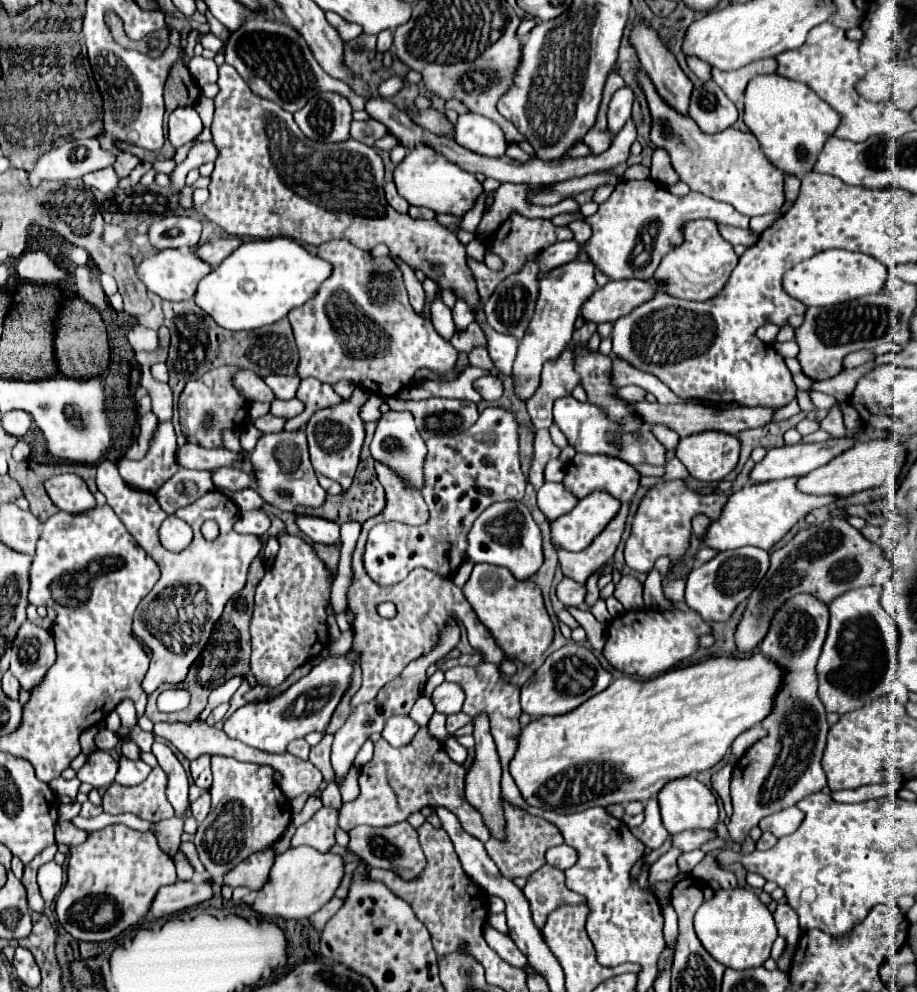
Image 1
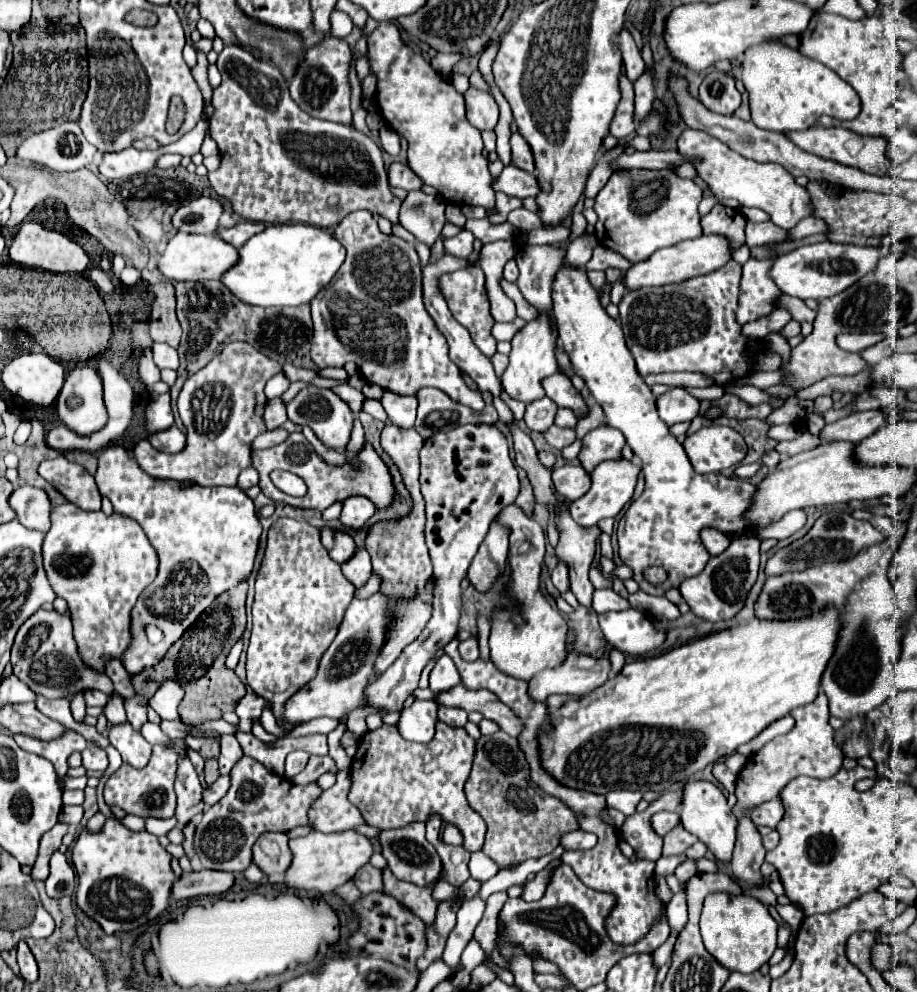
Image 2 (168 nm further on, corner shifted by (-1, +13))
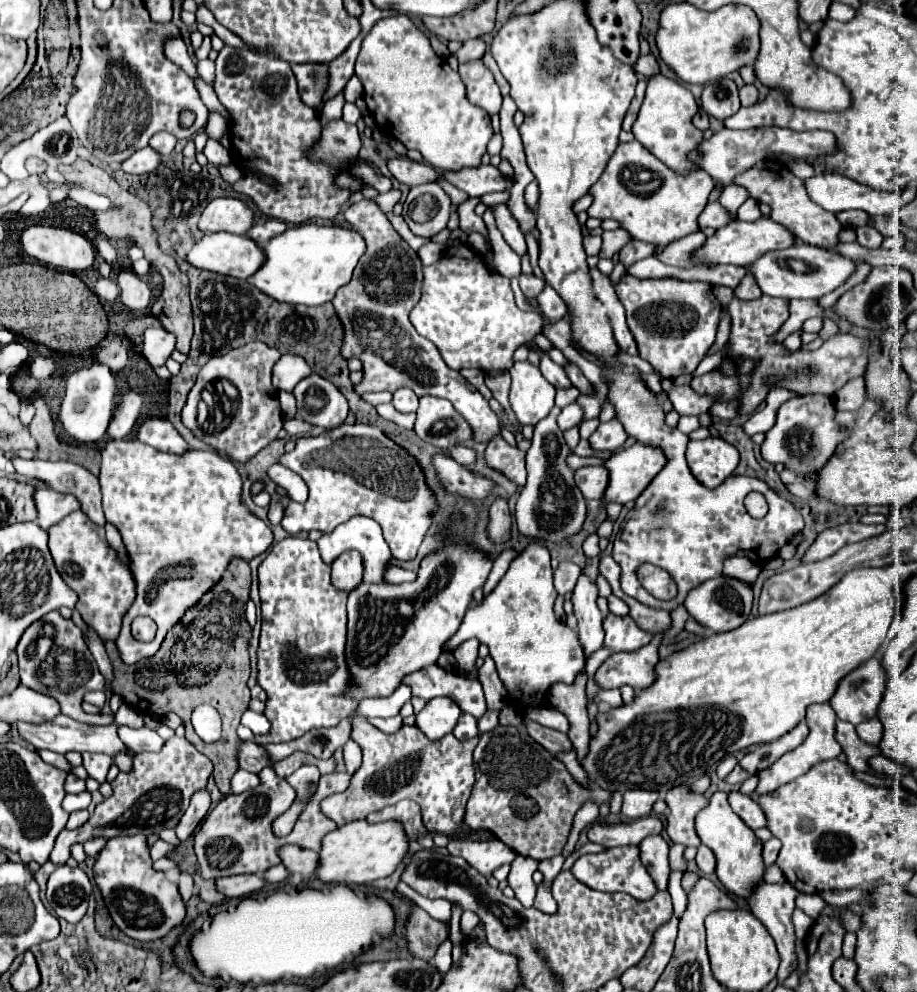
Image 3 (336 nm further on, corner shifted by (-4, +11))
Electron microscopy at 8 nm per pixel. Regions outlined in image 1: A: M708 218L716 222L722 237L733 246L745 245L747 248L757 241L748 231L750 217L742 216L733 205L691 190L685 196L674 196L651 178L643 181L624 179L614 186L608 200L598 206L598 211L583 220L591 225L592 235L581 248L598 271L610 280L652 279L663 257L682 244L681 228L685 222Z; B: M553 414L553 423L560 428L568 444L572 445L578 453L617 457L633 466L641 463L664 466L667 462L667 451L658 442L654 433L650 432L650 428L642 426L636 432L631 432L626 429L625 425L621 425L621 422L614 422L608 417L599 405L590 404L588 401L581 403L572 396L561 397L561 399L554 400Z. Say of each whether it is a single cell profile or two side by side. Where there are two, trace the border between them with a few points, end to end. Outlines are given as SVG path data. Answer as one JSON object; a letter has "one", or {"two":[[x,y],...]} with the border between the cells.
{"A":{"two":[[716,222],[727,223],[747,230]]},"B":"one"}

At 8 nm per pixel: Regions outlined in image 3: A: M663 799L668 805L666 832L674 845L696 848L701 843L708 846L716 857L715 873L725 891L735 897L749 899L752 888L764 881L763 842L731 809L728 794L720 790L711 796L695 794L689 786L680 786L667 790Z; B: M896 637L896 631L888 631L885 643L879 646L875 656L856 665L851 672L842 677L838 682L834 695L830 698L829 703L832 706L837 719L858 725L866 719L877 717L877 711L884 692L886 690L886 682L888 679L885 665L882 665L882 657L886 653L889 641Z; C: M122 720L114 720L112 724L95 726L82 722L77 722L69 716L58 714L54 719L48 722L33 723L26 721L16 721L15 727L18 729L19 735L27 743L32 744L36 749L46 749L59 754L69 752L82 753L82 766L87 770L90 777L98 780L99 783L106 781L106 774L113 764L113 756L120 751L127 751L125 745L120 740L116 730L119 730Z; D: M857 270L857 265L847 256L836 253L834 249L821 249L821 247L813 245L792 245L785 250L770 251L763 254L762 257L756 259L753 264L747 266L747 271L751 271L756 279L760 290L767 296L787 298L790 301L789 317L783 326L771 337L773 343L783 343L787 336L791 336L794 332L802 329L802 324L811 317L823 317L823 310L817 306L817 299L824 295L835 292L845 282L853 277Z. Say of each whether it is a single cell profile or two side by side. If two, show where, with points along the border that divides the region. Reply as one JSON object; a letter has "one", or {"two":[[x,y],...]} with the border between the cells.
{"A":{"two":[[708,796],[706,804],[694,818],[694,829],[701,842]]},"B":"one","C":{"two":[[82,753],[100,751],[112,757]]},"D":{"two":[[816,299],[795,298],[788,300]]}}

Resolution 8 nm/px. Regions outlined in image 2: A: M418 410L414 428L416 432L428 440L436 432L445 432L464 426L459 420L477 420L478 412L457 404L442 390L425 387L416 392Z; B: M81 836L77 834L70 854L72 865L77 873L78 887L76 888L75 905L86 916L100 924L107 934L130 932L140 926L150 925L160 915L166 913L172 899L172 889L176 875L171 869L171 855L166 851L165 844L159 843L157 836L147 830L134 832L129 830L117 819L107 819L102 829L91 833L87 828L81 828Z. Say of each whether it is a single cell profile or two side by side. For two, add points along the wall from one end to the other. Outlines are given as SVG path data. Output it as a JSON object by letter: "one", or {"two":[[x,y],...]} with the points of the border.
{"A":"one","B":"one"}

